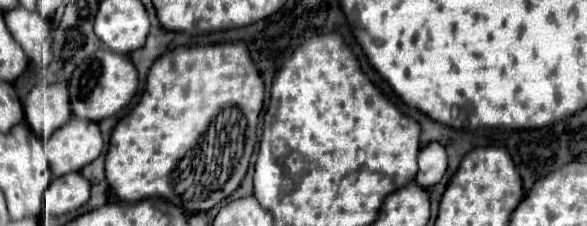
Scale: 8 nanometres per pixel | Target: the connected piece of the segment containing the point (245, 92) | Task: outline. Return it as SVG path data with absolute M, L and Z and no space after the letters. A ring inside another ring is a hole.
M243 42L209 46L177 46L157 58L147 74L141 102L117 122L105 160L107 182L119 200L171 198L171 172L195 146L211 120L227 106L243 110L245 130L233 136L233 146L255 142L257 118L263 108L263 80Z

